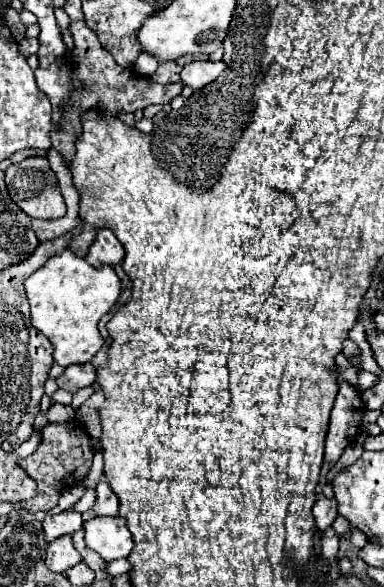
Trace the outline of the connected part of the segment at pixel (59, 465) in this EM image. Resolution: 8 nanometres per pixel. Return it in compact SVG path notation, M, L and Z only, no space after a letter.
M47 423L41 431L41 443L37 451L31 457L19 461L21 469L29 477L33 477L39 487L37 497L33 497L33 501L21 503L21 507L25 507L31 513L53 509L59 503L63 489L79 485L89 475L91 463L93 463L93 445L89 433L83 427L79 427L77 423Z

